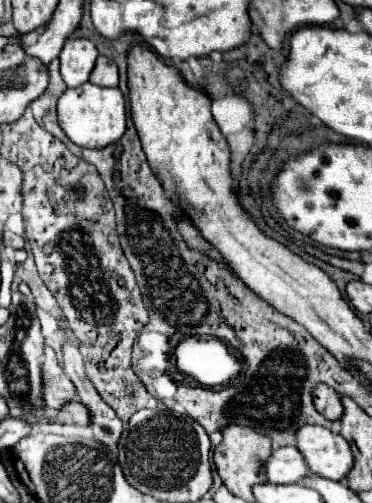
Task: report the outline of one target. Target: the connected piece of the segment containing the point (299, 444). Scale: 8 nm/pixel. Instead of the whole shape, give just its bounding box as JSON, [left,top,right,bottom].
[295,424,353,480]

